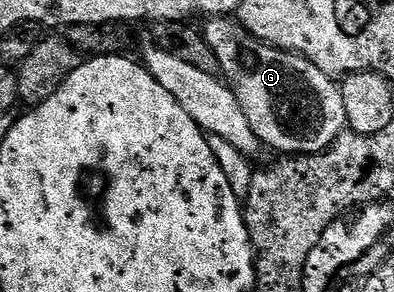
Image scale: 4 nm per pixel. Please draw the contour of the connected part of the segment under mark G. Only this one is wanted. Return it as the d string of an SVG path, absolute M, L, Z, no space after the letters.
M212 16L205 22L208 23L202 26L202 33L218 60L223 81L234 92L238 104L242 104L242 112L246 112L250 128L254 128L258 140L265 147L273 146L277 150L275 153L280 156L321 154L334 145L340 134L345 133L348 125L346 104L342 104L342 92L333 75L322 72L322 68L300 54L260 42L231 17Z

